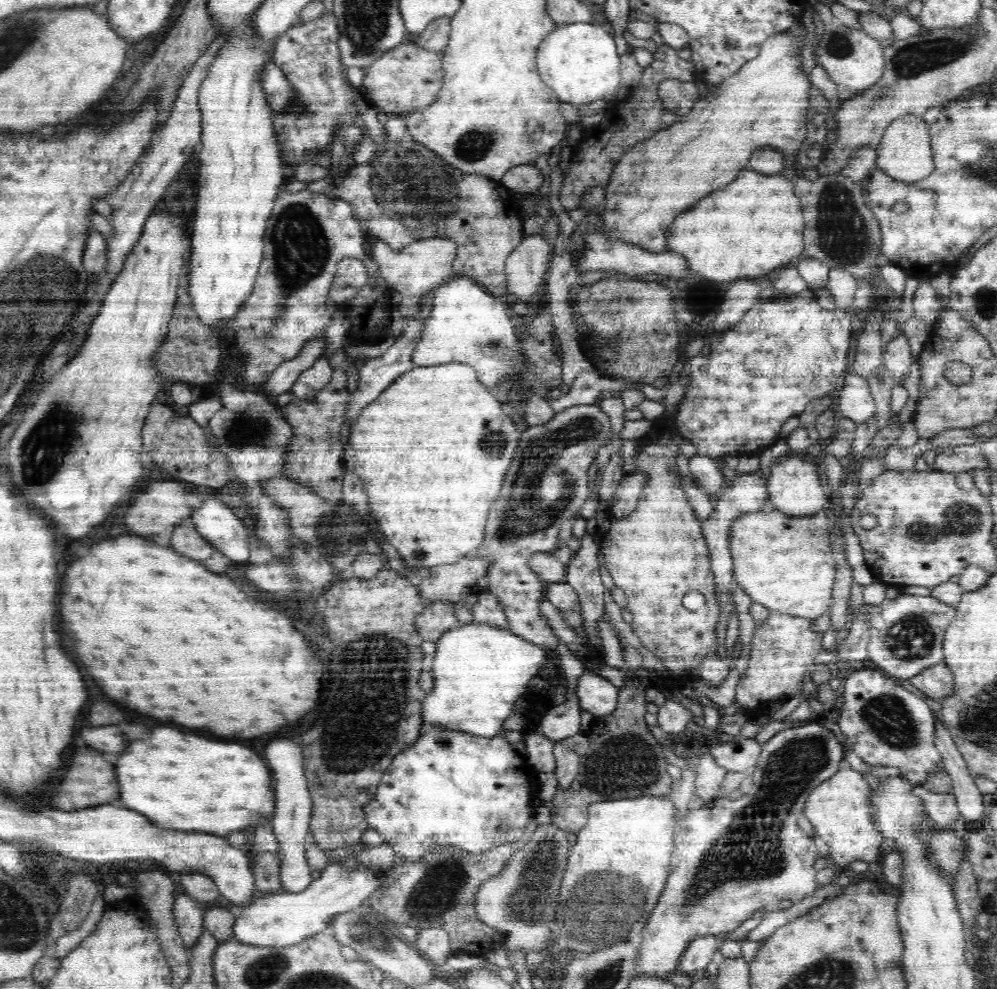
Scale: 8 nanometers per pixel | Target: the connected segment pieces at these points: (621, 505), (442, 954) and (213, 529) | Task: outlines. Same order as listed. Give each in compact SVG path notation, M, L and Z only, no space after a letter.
M634 472L626 476L614 492L614 498L609 502L610 516L619 519L634 512L646 482L648 482L648 475L644 473Z
M442 928L419 930L415 948L421 953L424 952L440 972L443 972L446 957L454 953L448 933Z
M206 500L200 508L196 505L191 518L198 534L224 556L238 562L248 560L250 544L246 526L232 514L226 504L218 500Z

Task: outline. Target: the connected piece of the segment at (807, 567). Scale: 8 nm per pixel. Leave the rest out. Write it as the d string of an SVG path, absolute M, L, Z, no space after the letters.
M769 508L740 514L729 528L729 551L733 558L733 581L770 612L800 618L817 619L827 615L832 604L836 563L831 544L832 517L829 508L802 516L788 515Z

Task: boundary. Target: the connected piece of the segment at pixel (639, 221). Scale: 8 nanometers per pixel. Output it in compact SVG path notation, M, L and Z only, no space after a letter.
M804 26L796 27L795 29L790 29L787 33L773 34L770 38L767 38L760 47L759 53L752 58L751 61L746 62L746 64L737 72L734 73L731 77L725 78L719 85L713 86L709 95L705 98L702 98L699 102L694 104L694 108L690 111L684 118L681 119L681 122L672 124L665 130L656 131L650 138L643 140L642 142L634 145L630 150L626 151L621 155L621 159L614 166L612 174L610 174L610 182L606 186L606 198L605 198L605 210L602 213L601 220L603 223L599 224L599 228L612 239L620 239L625 243L638 244L644 250L654 250L654 252L660 252L667 248L667 242L664 240L664 234L666 230L670 228L670 220L674 220L678 214L682 214L684 210L688 210L692 204L696 204L700 198L708 196L710 192L726 186L728 182L736 180L740 170L748 168L748 162L750 162L750 157L756 149L761 147L770 147L775 149L778 152L781 152L786 157L792 157L800 148L804 138L806 138L807 126L806 122L808 119L809 111L809 101L810 101L810 88L812 84L802 67L802 56L801 50L802 47L806 46L806 29Z

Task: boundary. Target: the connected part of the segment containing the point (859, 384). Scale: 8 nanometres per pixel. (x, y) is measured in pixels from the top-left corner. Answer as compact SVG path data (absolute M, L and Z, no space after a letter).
M849 370L837 391L834 409L856 424L868 421L877 409L869 388L866 379Z

